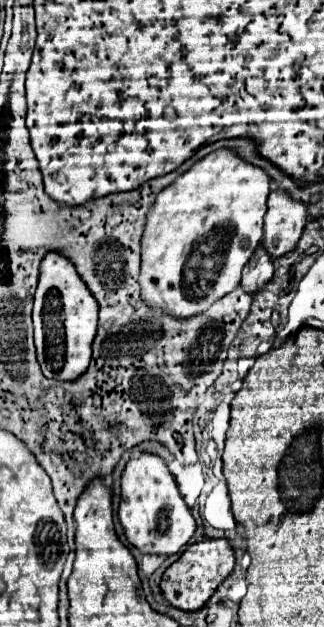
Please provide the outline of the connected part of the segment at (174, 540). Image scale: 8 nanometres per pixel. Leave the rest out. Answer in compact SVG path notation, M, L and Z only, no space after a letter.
M142 453L138 459L130 459L122 473L122 501L118 509L124 535L144 555L170 557L178 553L194 535L196 523L192 511L186 507L178 485L170 475L166 463L152 453Z

